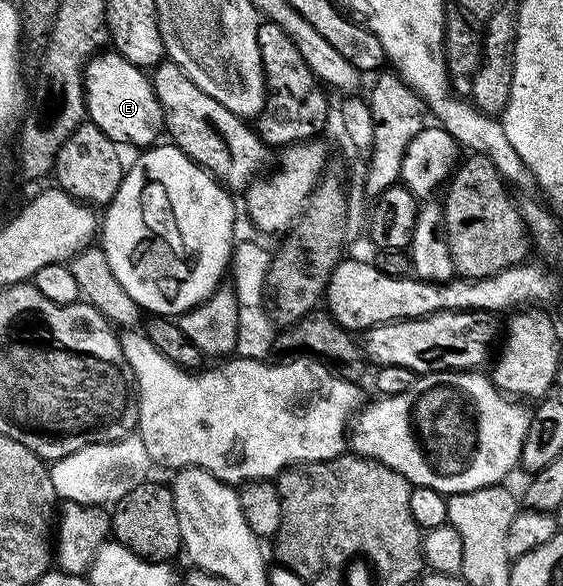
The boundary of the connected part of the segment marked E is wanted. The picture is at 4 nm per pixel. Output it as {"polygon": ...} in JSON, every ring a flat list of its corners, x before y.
{"polygon":[[98,52,85,64,85,109,88,121,94,122,109,139,118,144,126,142,136,148,148,148,162,137,165,117,153,91,150,75,144,69,128,62,116,52]]}

